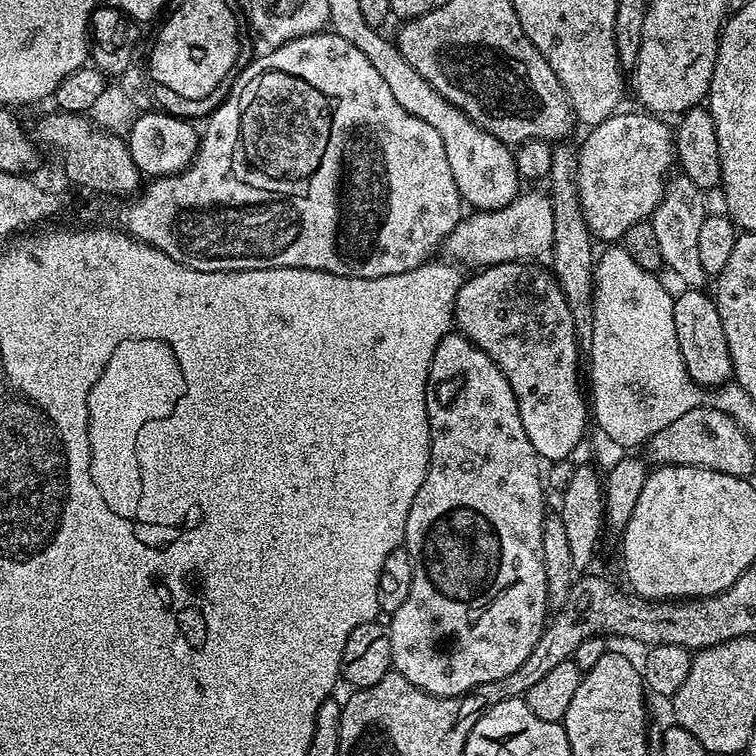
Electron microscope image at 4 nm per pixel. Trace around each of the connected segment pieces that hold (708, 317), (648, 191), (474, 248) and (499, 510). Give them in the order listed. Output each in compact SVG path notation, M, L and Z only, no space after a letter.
M685 287L681 296L672 301L674 306L674 330L678 338L678 350L686 370L695 384L712 390L733 379L730 346L726 346L726 334L722 330L722 318L718 318L716 301L707 291Z
M644 110L636 112L617 111L616 115L606 118L606 122L595 125L592 132L578 148L577 188L580 191L581 212L588 228L597 241L619 241L634 226L634 222L647 220L664 193L664 186L673 171L676 161L676 141L671 127L663 124L661 117Z
M545 192L519 193L512 202L498 211L475 211L456 224L444 240L442 248L458 264L474 266L473 269L500 264L526 262L547 255L552 248L554 236L554 212L552 199Z
M449 334L438 342L438 350L434 350L434 358L428 371L428 389L426 390L426 410L430 426L430 462L426 470L426 478L422 486L418 486L418 494L414 494L414 502L410 506L410 514L406 518L403 547L408 549L412 560L412 581L410 595L406 602L391 613L386 627L390 634L392 647L392 666L414 686L418 686L429 696L447 698L463 696L473 690L483 689L485 684L498 678L506 678L506 674L514 674L526 658L530 658L530 650L538 646L538 638L542 634L546 621L550 616L548 595L546 594L546 570L542 562L542 522L546 515L544 509L544 492L546 484L542 479L542 461L537 456L534 446L530 446L530 438L526 434L526 426L522 426L522 414L518 414L518 402L514 398L514 390L510 390L510 382L502 374L502 370L478 346L459 334Z

